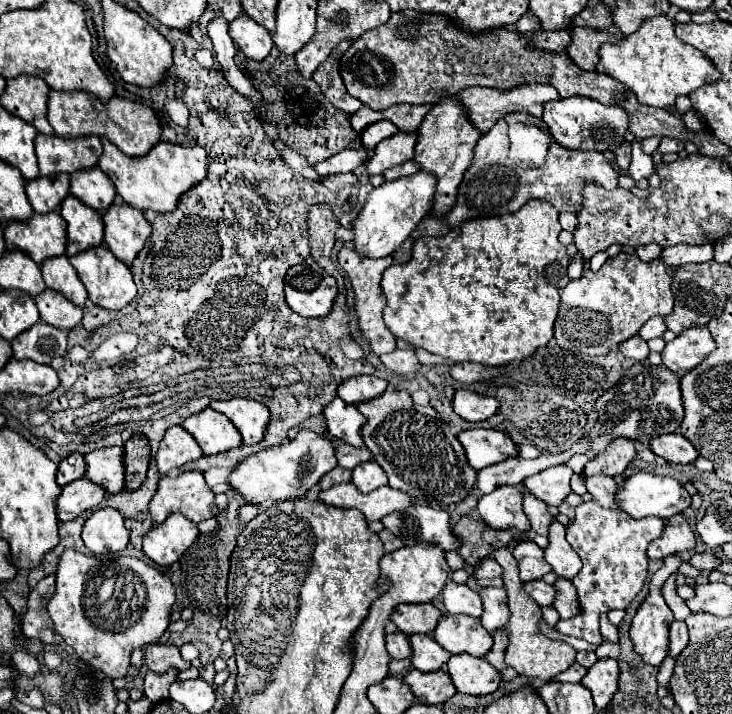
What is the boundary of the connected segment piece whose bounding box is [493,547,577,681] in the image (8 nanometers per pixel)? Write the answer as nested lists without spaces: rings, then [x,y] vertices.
[[[501,547],[493,553],[493,559],[503,567],[503,581],[505,581],[505,589],[509,595],[509,609],[511,609],[511,619],[505,625],[505,629],[509,631],[509,647],[505,651],[505,663],[511,665],[519,675],[531,677],[531,679],[545,679],[551,681],[559,671],[569,669],[571,663],[575,663],[575,655],[577,651],[565,643],[565,641],[557,641],[557,639],[549,639],[539,631],[539,621],[543,619],[543,611],[539,605],[535,605],[535,601],[531,601],[531,597],[525,593],[523,583],[519,581],[519,569],[517,563],[511,555],[509,547]]]

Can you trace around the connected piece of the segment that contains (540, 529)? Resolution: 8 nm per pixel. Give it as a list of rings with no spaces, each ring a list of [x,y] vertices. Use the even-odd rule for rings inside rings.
[[[523,491],[523,511],[527,513],[531,521],[531,529],[539,535],[549,535],[549,525],[553,523],[553,515],[547,511],[547,505],[539,501],[537,497],[531,497],[531,493]]]

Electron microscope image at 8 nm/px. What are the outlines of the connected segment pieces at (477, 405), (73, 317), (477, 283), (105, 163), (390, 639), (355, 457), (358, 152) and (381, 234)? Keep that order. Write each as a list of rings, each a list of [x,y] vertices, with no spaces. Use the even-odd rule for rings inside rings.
[[[459,389],[453,397],[453,411],[465,421],[483,421],[497,413],[499,401],[495,397],[485,397],[475,391]]]
[[[45,289],[43,293],[39,293],[39,297],[35,297],[35,303],[41,319],[63,331],[73,329],[83,319],[83,309],[71,305],[71,301],[67,301],[61,293],[55,293],[53,289]]]
[[[533,199],[517,213],[467,221],[445,237],[431,237],[429,245],[425,239],[417,241],[409,263],[391,265],[383,273],[381,287],[387,297],[387,307],[383,309],[385,325],[397,339],[455,363],[469,361],[499,367],[533,355],[537,347],[553,339],[553,321],[561,303],[559,289],[569,283],[569,257],[565,245],[557,241],[561,231],[557,215],[553,205]]]
[[[101,137],[101,145],[103,157],[99,157],[99,167],[115,183],[115,189],[123,201],[141,211],[175,211],[179,197],[207,175],[207,151],[201,145],[185,147],[159,141],[159,145],[155,145],[147,157],[127,157],[125,153],[119,153],[119,149],[115,149],[115,145],[111,145],[111,141],[105,137]]]
[[[391,633],[385,635],[387,641],[387,651],[393,659],[407,659],[411,655],[411,645],[409,645],[409,637],[405,633]]]
[[[335,441],[335,451],[337,451],[337,461],[341,467],[347,467],[347,469],[355,469],[359,463],[363,461],[371,461],[371,451],[367,451],[367,447],[353,447],[353,445],[347,445],[343,441]]]
[[[345,149],[341,153],[337,153],[335,157],[329,157],[327,161],[315,163],[313,169],[325,177],[331,173],[347,173],[353,171],[357,165],[361,165],[367,159],[367,151],[365,149]]]
[[[417,171],[411,177],[397,181],[385,181],[381,187],[369,193],[367,203],[353,221],[353,245],[361,257],[377,259],[395,253],[401,243],[411,235],[417,223],[431,211],[431,199],[435,193],[435,177],[425,171]]]

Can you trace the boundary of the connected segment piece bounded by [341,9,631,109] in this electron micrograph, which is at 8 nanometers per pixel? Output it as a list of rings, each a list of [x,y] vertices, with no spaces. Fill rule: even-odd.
[[[399,11],[391,13],[387,25],[367,31],[363,37],[359,37],[341,57],[341,77],[345,81],[345,87],[351,97],[363,101],[371,109],[387,109],[399,103],[409,105],[423,105],[423,103],[439,103],[443,97],[455,95],[465,87],[481,85],[481,87],[495,87],[495,89],[515,89],[525,83],[547,83],[553,85],[559,95],[573,97],[593,97],[603,105],[621,105],[629,97],[627,85],[621,81],[615,81],[615,77],[603,75],[603,73],[589,73],[579,69],[565,53],[549,53],[549,51],[537,51],[529,49],[529,41],[519,37],[517,33],[509,29],[493,29],[485,35],[469,35],[451,25],[447,17],[437,17],[429,13],[419,11]]]

